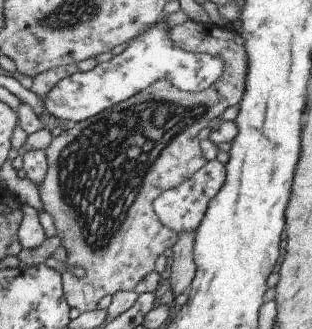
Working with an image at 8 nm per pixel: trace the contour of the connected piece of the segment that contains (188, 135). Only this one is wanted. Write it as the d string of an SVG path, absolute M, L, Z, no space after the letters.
M188 19L169 29L168 37L187 52L222 58L223 74L209 88L196 93L182 91L169 79L160 78L123 102L107 107L53 137L44 150L47 169L39 187L43 206L53 217L56 234L68 251L66 262L71 268L81 266L85 270L82 278L69 272L62 274L63 292L70 309L75 307L82 313L94 311L104 296L134 288L154 270L155 260L167 248L175 246L178 234L157 218L154 200L204 168L208 161L199 147L199 132L218 119L229 106L237 107L243 98L248 75L248 54L244 38L237 31Z

